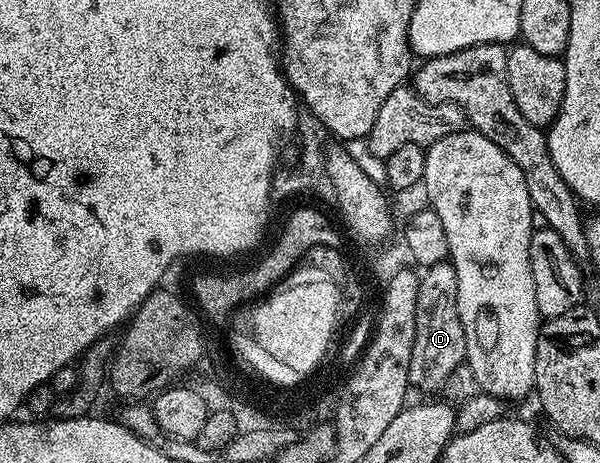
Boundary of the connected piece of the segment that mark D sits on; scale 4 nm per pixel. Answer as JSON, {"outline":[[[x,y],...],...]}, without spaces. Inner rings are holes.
{"outline":[[[447,261],[432,265],[421,272],[416,301],[416,337],[412,345],[412,361],[408,369],[411,388],[418,391],[434,391],[446,383],[446,378],[466,357],[464,325],[460,325],[460,309],[456,309],[456,269]]]}

